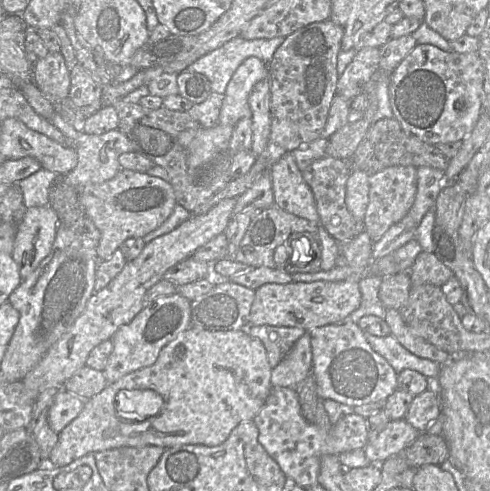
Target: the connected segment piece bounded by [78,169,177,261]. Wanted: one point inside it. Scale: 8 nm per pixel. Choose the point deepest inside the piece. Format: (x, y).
(132, 204)

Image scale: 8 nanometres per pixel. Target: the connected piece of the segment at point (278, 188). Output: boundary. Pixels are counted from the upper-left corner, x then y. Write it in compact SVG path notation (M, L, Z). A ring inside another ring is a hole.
M291 153L284 154L270 169L274 205L320 225L311 188L302 177Z

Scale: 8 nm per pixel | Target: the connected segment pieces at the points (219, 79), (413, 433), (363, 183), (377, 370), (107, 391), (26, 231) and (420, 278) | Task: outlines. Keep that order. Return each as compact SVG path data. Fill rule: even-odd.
M238 36L193 62L185 71L205 75L212 92L224 94L237 68L249 57L271 62L285 37L247 40Z
M404 419L390 420L376 438L363 448L366 458L373 464L381 464L389 457L402 454L422 433Z
M352 168L346 184L345 202L349 212L357 221L363 221L369 202L369 175Z
M356 323L329 324L309 331L312 371L317 396L347 406L384 402L397 388L397 373L368 343L365 332Z
M190 326L161 349L154 364L126 374L85 400L79 415L58 434L58 441L47 463L50 466L66 466L86 454L120 447L218 446L227 440L239 423L253 420L260 411L272 388L271 372L263 343L246 333L245 329L208 331ZM135 389L151 389L160 394L164 402L159 413L140 421L121 419L116 412L116 395L120 390Z
M49 206L28 208L18 225L11 256L19 266L21 280L28 278L50 253L56 237L59 218Z
M422 251L410 269L411 286L431 284L441 287L454 273L432 252Z

